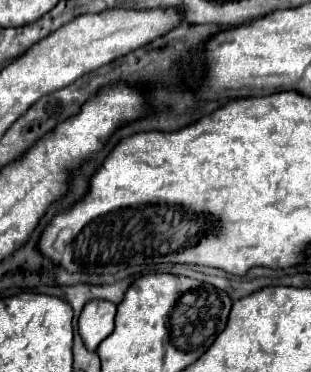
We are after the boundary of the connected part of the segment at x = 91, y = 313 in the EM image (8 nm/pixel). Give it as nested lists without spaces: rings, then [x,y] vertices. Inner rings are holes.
[[[90,301],[84,305],[78,319],[78,331],[88,351],[96,351],[96,347],[112,333],[114,315],[116,305],[110,301]]]

